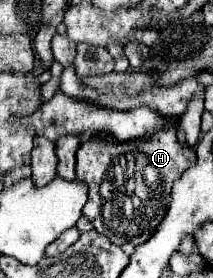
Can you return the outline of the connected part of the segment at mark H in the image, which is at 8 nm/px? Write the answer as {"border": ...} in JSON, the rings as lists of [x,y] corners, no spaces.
{"border":[[[167,125],[149,139],[133,139],[127,143],[117,143],[109,139],[89,139],[77,149],[77,179],[89,185],[89,199],[83,207],[83,215],[93,223],[93,229],[105,235],[115,245],[131,241],[133,245],[145,243],[165,217],[171,201],[171,185],[183,171],[195,165],[195,151],[185,147],[175,137],[175,127]]]}

